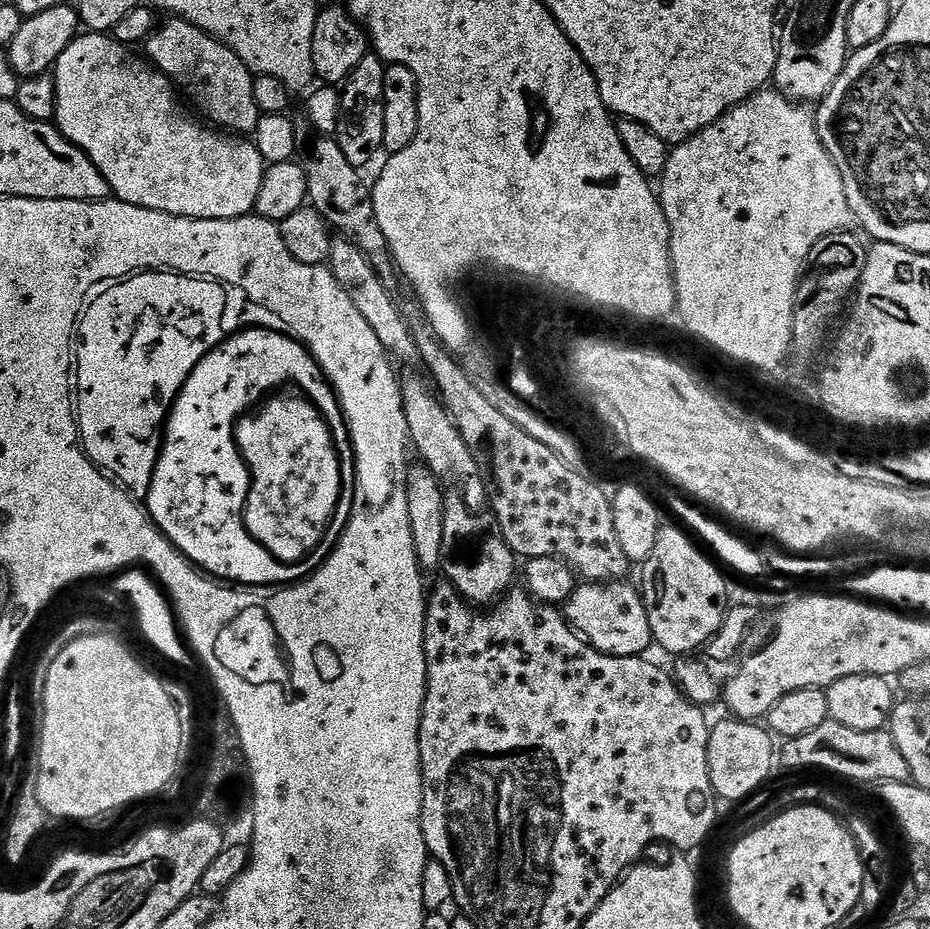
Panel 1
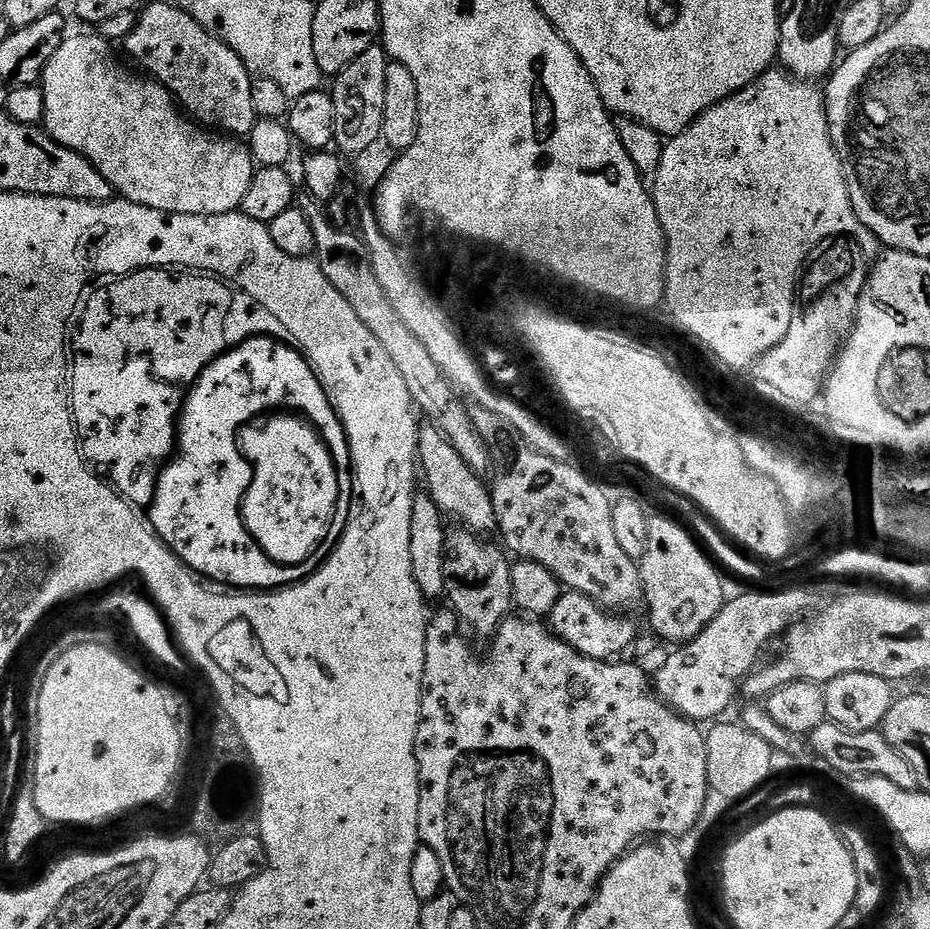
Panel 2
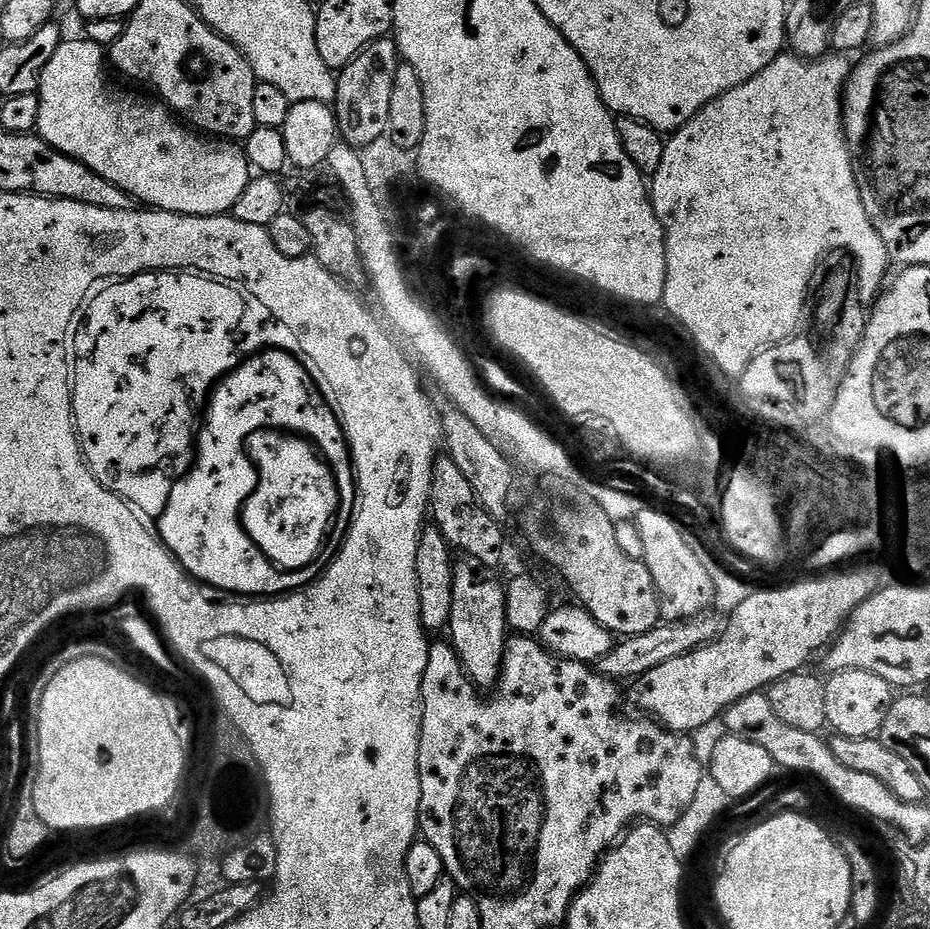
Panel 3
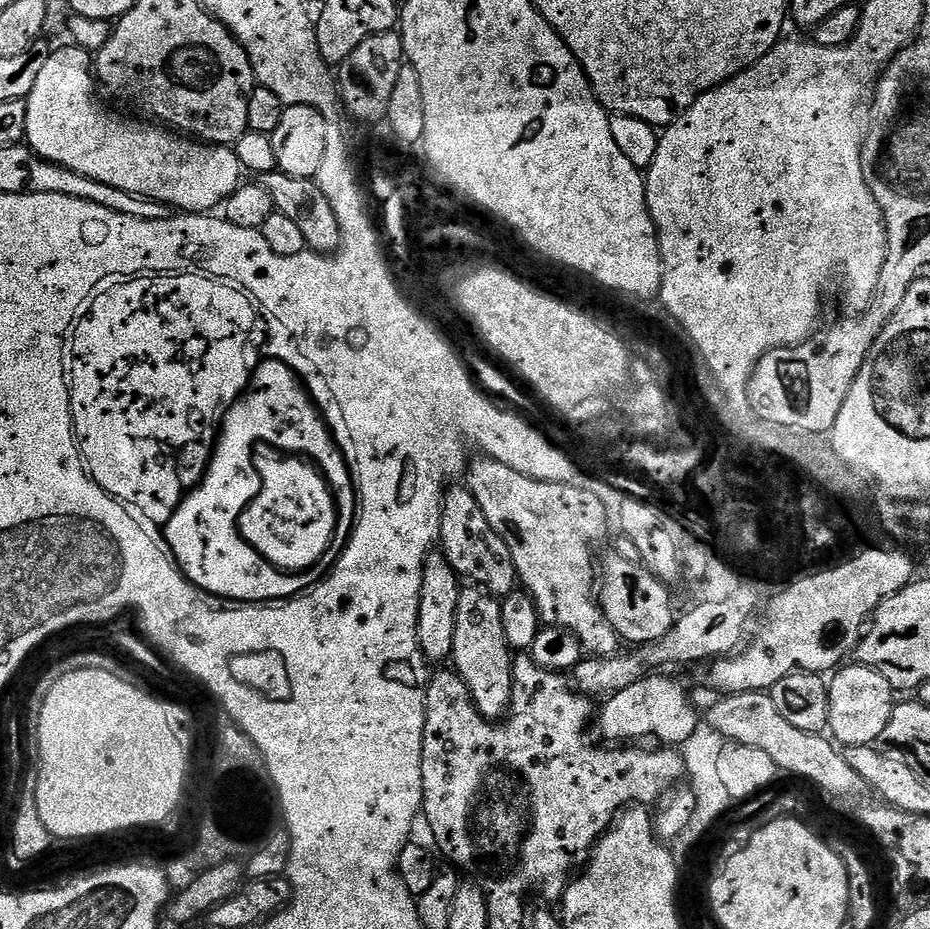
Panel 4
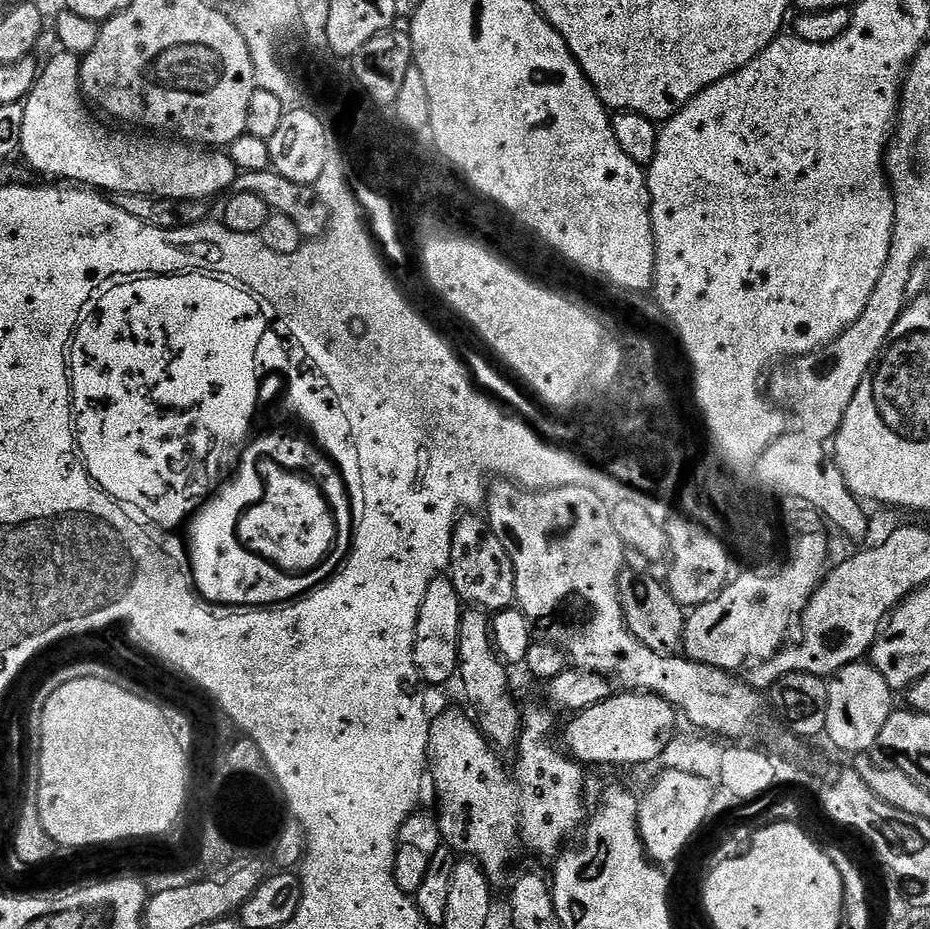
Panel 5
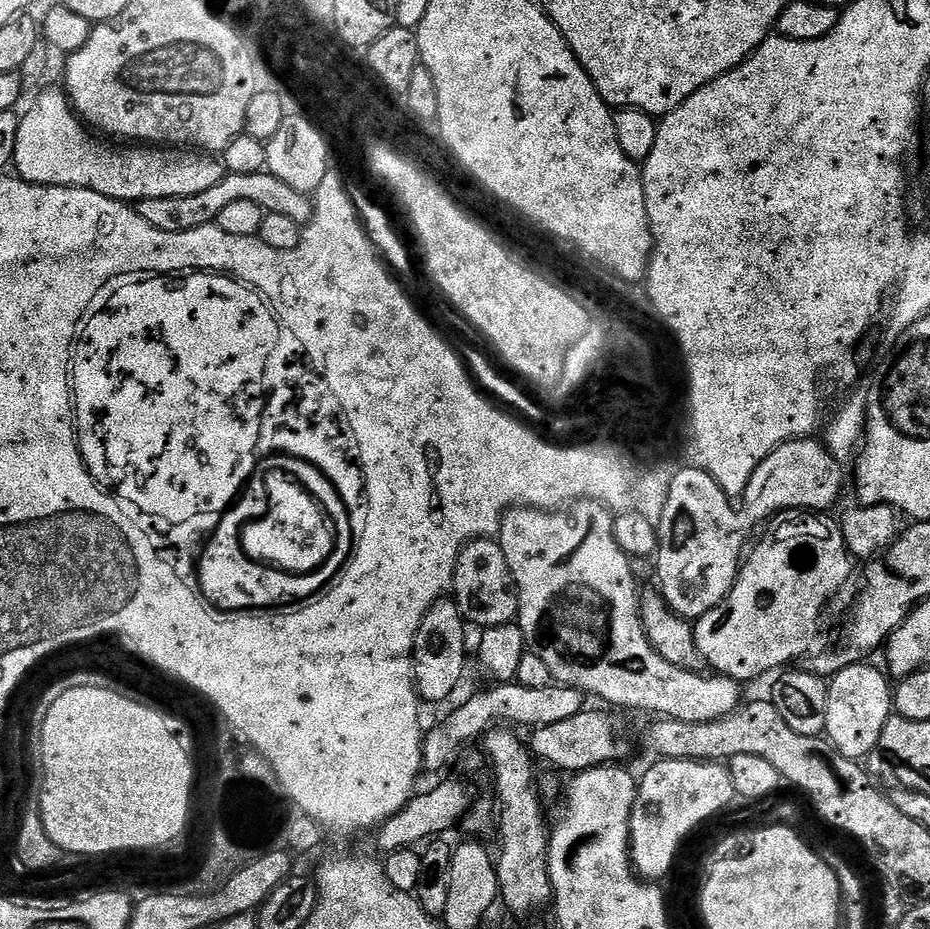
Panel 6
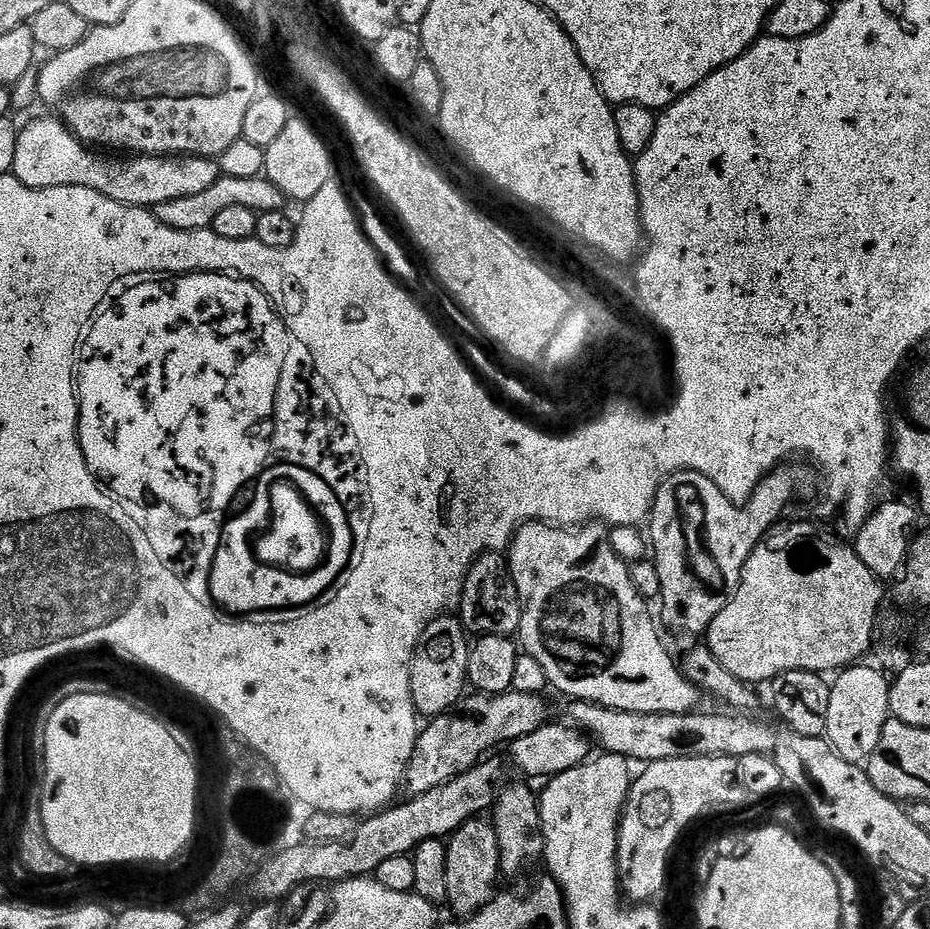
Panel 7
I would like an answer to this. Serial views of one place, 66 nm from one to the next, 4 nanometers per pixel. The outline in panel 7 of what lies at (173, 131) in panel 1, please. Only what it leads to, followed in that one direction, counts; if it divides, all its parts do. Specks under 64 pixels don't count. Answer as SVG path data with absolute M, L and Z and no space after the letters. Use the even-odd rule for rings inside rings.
M59 118L52 120L32 120L18 131L18 150L14 150L14 166L11 175L18 178L31 188L53 188L54 186L86 186L90 190L98 190L106 194L106 198L114 198L114 202L122 202L134 208L155 209L156 205L170 198L186 198L186 194L199 194L214 186L221 176L220 165L215 159L207 156L141 156L129 155L124 160L111 160L111 155L101 154L93 150L83 140L76 137L64 121Z

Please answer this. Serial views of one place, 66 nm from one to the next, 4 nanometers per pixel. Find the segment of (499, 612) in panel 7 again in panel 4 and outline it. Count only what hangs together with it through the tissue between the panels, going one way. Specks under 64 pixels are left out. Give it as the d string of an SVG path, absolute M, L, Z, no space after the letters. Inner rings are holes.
M449 487L445 491L438 544L446 562L450 562L450 566L461 581L471 582L497 598L509 596L511 592L517 591L518 577L514 558L510 558L510 550L503 538L494 534L494 526L486 522L482 506L478 506L474 494L468 487Z

